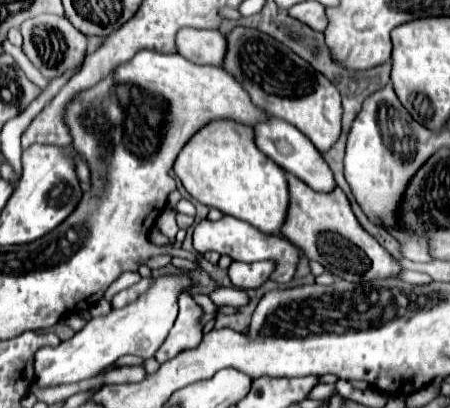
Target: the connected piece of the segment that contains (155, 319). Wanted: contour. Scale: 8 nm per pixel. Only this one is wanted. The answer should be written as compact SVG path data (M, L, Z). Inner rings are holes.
M188 275L156 277L152 287L140 295L134 303L122 309L112 309L104 317L90 319L82 331L62 341L58 347L42 347L36 351L34 373L36 381L32 389L48 389L64 383L80 383L96 377L102 369L114 365L122 355L140 355L144 359L154 357L156 349L166 339L178 315L178 293L190 287Z

